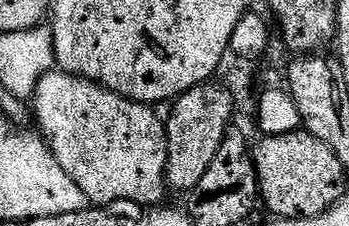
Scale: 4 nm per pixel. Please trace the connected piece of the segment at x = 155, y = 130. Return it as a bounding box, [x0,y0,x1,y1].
[32,71,168,207]

